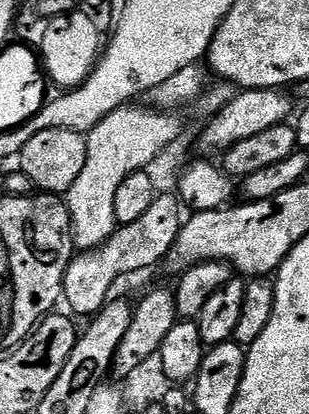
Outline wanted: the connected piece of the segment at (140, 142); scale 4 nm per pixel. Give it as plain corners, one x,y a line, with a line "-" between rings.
140,105
119,107
118,110
109,113
105,119
98,121
98,125
94,125
92,131
87,132
86,165
82,168
82,173
78,173
78,181
74,181
74,185
70,185
70,189
66,192
68,212
72,218
72,237
77,252
93,251
95,247
101,247
116,232
118,224
114,211
114,199
122,183
131,174
151,168
151,163
184,131
179,114
153,109
148,105
136,106

